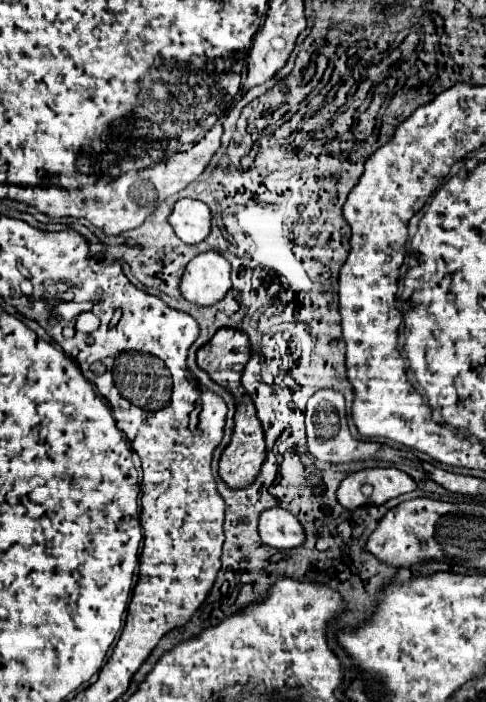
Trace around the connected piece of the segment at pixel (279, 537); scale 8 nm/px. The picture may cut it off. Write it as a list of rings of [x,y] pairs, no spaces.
[[[281,507],[261,513],[259,535],[269,547],[277,549],[293,549],[305,541],[305,531],[299,519]]]

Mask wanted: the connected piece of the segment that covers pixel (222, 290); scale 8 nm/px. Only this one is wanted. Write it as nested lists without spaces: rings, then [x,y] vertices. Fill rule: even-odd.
[[[217,251],[193,257],[181,277],[181,295],[195,305],[211,307],[219,303],[231,289],[231,265]]]

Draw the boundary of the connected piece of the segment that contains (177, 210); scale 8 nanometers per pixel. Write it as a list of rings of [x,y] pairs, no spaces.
[[[179,199],[169,215],[169,225],[183,243],[201,243],[211,231],[209,207],[197,199]]]

